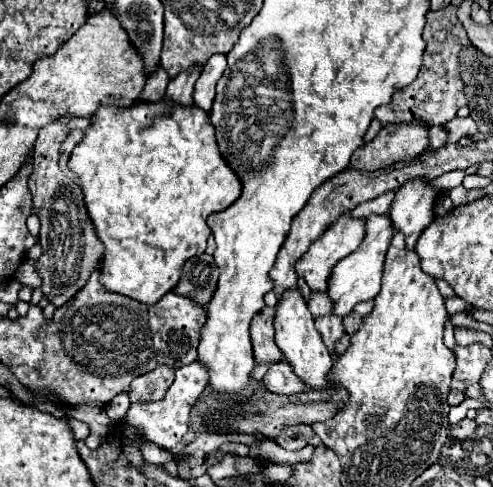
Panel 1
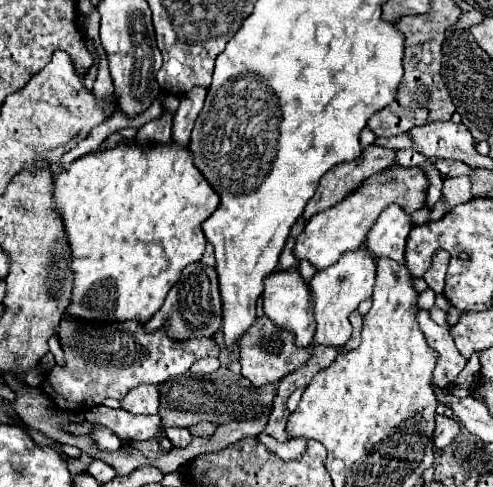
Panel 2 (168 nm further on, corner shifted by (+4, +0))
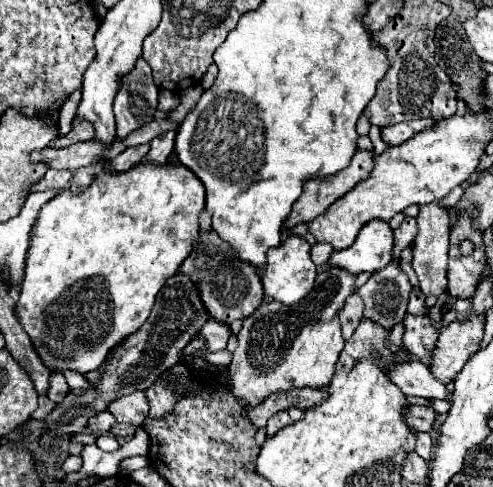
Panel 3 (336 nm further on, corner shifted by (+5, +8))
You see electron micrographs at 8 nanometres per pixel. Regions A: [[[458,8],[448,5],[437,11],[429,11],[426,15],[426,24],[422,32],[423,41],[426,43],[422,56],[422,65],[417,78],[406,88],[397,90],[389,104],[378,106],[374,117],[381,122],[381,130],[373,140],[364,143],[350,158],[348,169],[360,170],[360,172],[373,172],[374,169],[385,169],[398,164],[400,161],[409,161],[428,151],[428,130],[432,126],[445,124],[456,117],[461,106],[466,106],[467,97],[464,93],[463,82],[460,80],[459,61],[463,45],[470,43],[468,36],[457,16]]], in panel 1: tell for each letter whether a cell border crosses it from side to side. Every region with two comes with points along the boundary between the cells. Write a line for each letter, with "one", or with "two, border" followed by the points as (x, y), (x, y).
A: two, border (382, 125), (419, 120), (429, 127)

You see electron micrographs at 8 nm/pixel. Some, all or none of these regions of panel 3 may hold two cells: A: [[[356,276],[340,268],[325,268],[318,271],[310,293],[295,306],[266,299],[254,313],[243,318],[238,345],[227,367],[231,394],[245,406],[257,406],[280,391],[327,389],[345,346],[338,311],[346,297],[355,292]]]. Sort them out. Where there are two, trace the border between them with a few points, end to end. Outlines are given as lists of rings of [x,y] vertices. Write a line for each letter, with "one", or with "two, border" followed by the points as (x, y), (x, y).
A: one

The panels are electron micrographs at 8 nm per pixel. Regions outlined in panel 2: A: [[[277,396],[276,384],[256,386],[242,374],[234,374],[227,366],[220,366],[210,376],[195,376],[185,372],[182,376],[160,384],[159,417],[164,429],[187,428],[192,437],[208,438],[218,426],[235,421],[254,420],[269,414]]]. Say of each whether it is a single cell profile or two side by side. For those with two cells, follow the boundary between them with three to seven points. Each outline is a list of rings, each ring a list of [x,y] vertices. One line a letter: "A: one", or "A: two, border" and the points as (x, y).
A: two, border (217, 427), (212, 422), (199, 422), (188, 429)

